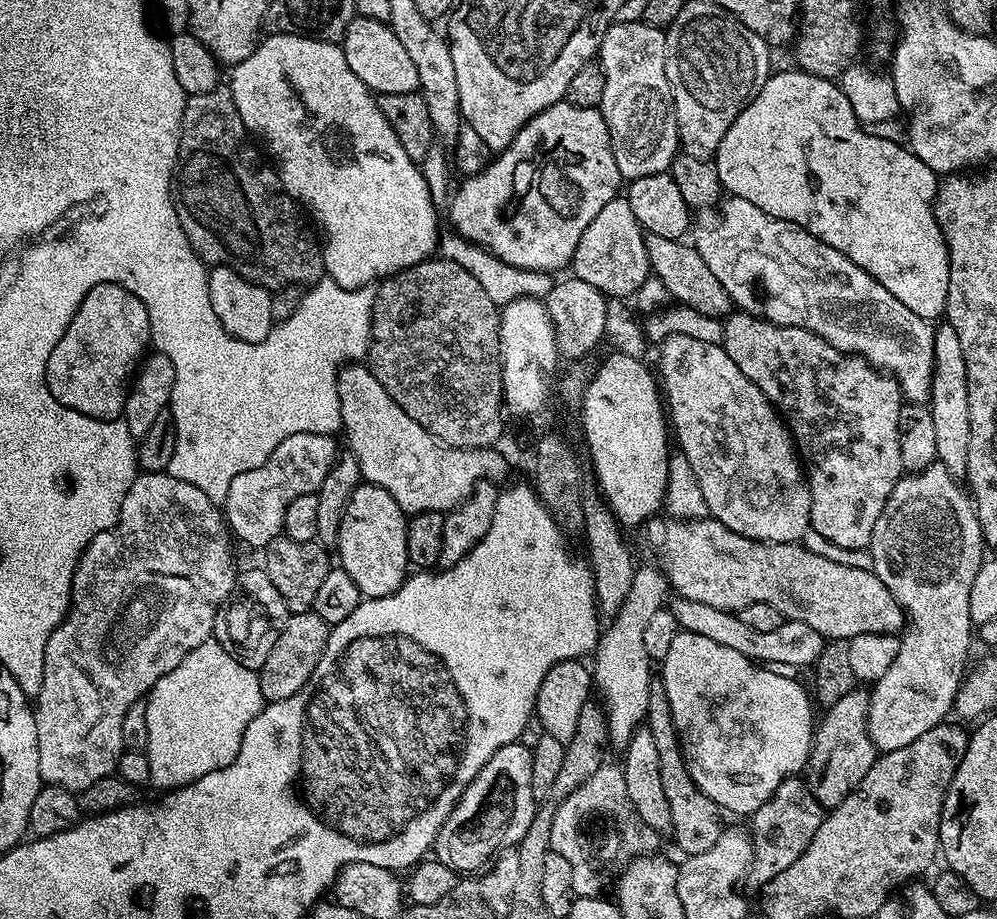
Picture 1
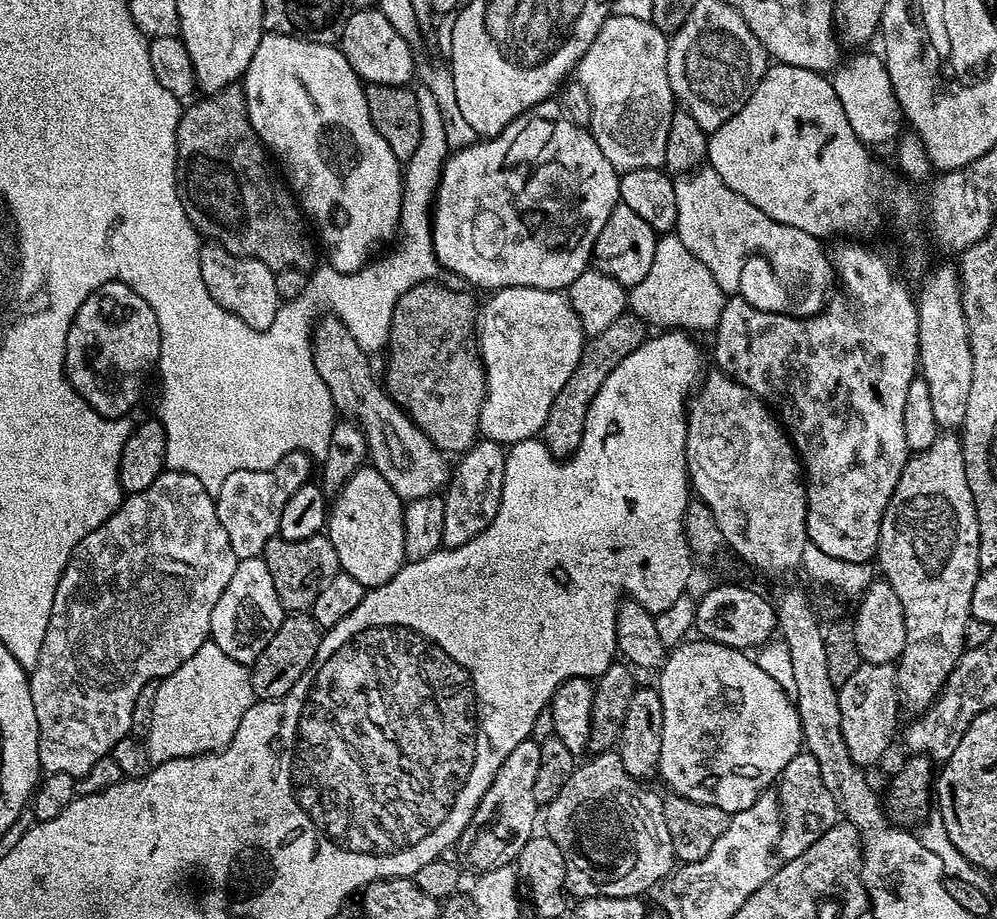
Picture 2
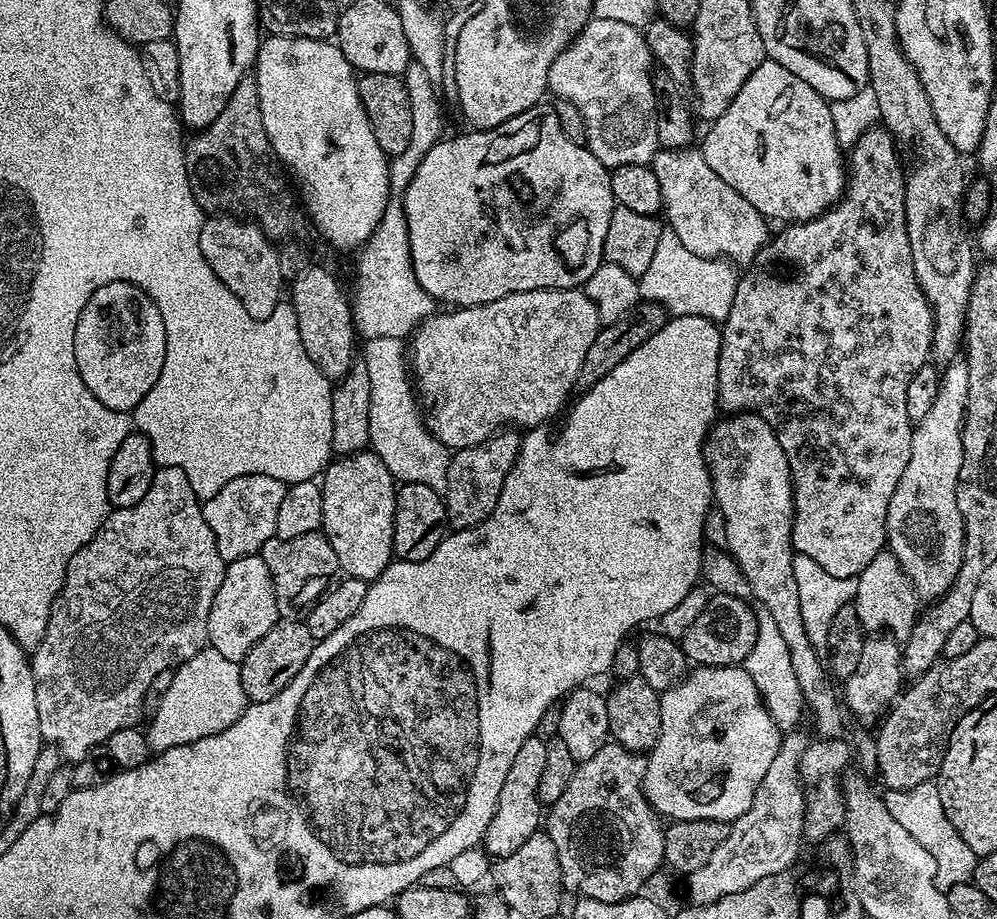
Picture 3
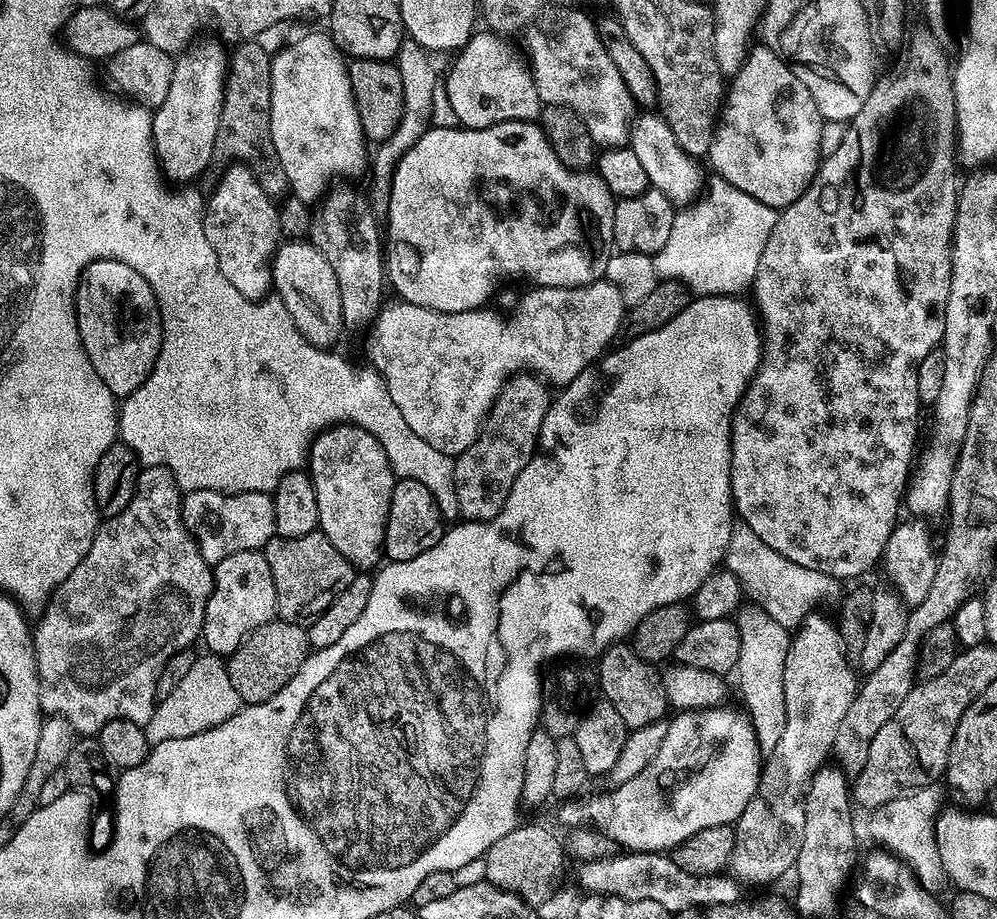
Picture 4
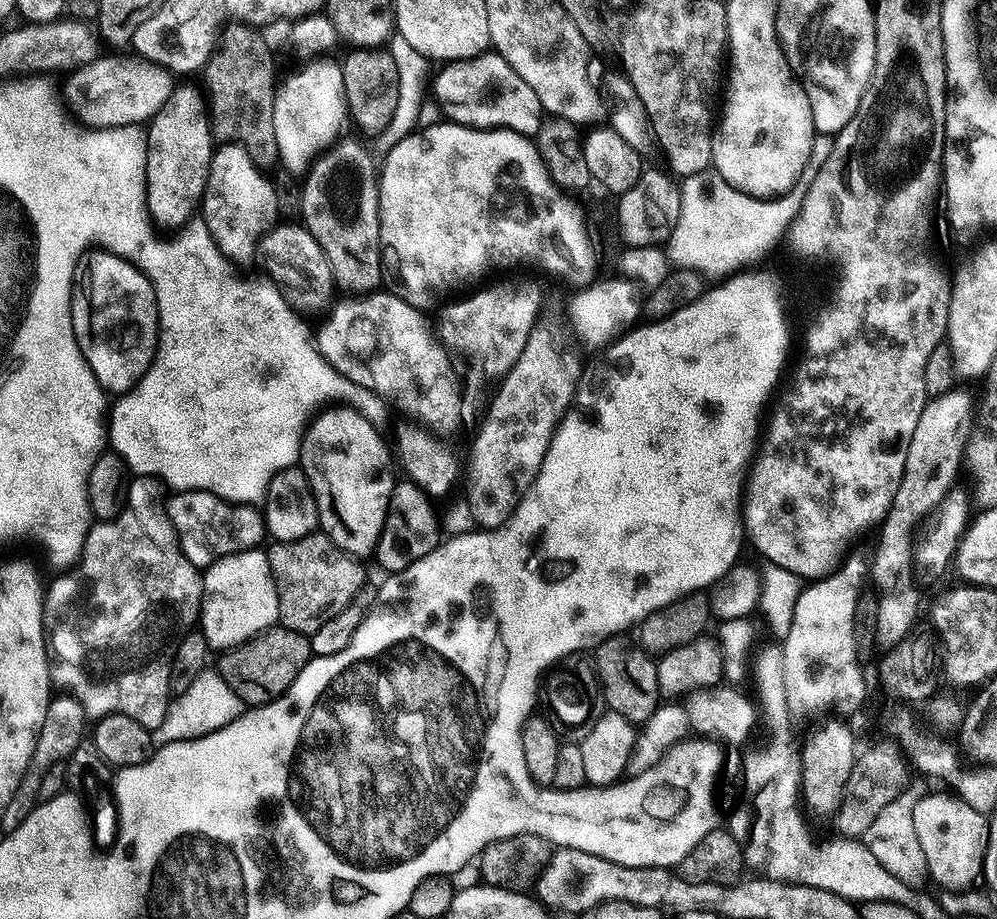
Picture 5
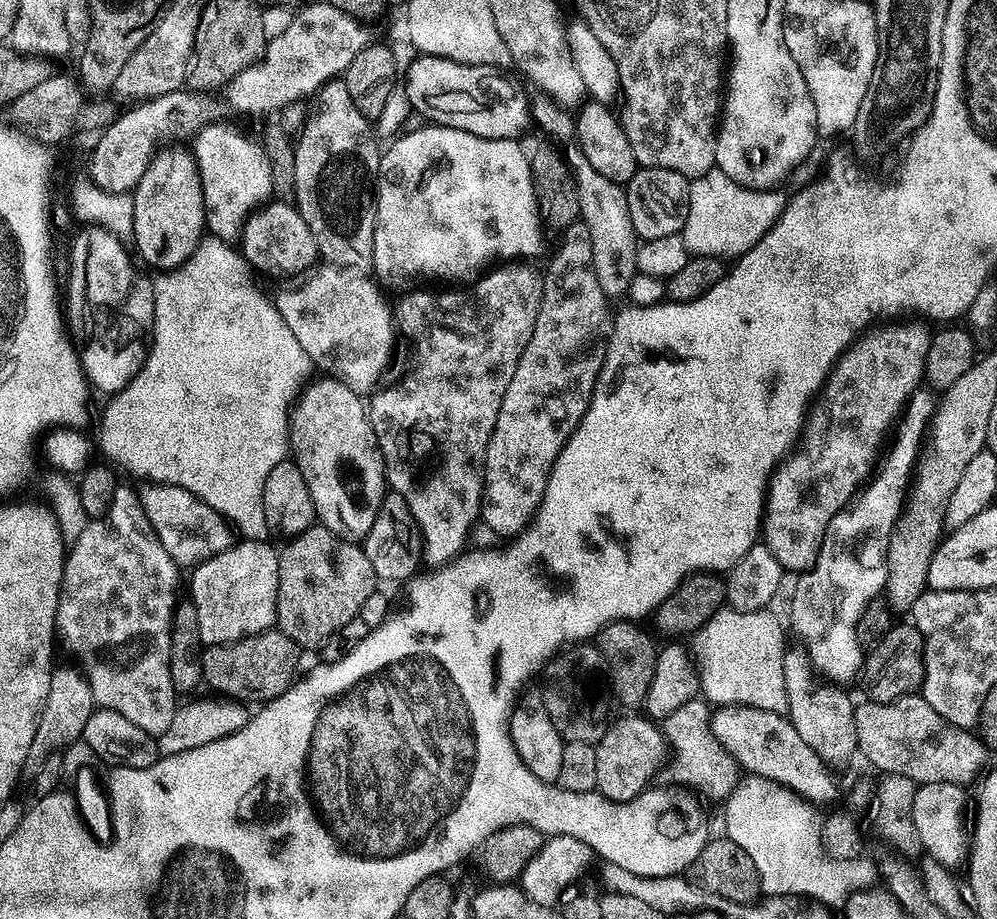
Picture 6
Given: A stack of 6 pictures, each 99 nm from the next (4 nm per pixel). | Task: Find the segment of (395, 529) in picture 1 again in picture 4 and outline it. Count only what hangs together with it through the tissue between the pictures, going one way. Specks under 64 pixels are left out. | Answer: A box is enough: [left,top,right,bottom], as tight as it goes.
[306,423,397,569]

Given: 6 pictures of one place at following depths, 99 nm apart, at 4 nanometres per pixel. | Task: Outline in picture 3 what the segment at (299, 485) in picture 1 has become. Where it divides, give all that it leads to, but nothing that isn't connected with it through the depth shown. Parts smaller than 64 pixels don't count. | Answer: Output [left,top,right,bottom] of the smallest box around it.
[203,474,288,562]

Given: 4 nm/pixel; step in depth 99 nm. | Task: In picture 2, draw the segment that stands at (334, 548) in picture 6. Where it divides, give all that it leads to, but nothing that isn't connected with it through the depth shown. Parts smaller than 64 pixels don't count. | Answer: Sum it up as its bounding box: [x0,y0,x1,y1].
[262,534,340,614]

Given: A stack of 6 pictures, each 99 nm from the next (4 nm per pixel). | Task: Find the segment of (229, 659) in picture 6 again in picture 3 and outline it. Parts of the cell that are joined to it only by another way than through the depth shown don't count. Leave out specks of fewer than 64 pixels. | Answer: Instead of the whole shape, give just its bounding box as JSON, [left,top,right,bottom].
[239,618,313,704]

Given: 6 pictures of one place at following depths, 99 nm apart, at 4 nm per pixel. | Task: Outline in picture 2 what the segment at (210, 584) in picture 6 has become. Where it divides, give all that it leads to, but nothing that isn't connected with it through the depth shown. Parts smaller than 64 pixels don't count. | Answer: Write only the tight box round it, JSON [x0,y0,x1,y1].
[210,555,285,666]

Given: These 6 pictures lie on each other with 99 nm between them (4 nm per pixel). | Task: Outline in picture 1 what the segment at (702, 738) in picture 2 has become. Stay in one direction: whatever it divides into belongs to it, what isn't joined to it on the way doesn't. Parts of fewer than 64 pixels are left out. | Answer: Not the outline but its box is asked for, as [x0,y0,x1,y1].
[672,650,814,812]

